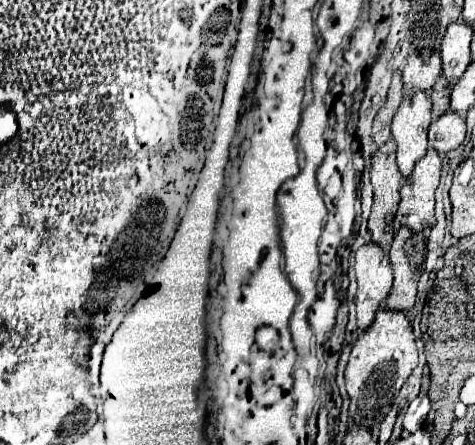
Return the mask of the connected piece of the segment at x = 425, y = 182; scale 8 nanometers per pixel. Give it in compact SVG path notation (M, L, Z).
M429 149L427 155L417 161L411 177L407 177L405 185L401 187L401 203L395 217L397 223L409 227L411 231L427 231L435 225L435 189L439 185L439 177L441 177L441 159L437 153L431 153Z

